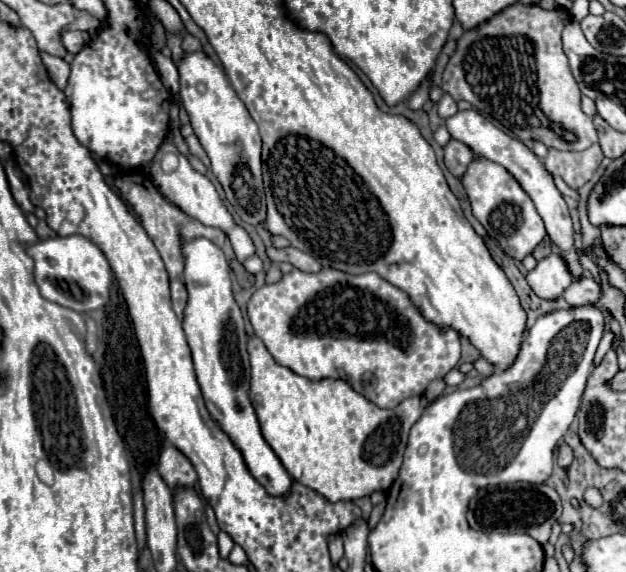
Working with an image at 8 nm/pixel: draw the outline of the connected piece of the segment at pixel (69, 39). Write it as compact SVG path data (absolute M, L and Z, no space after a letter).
M69 30L69 32L65 32L63 44L65 44L65 48L67 48L69 52L73 52L73 54L77 54L77 52L85 46L85 42L81 42L81 32L79 32L79 30Z

